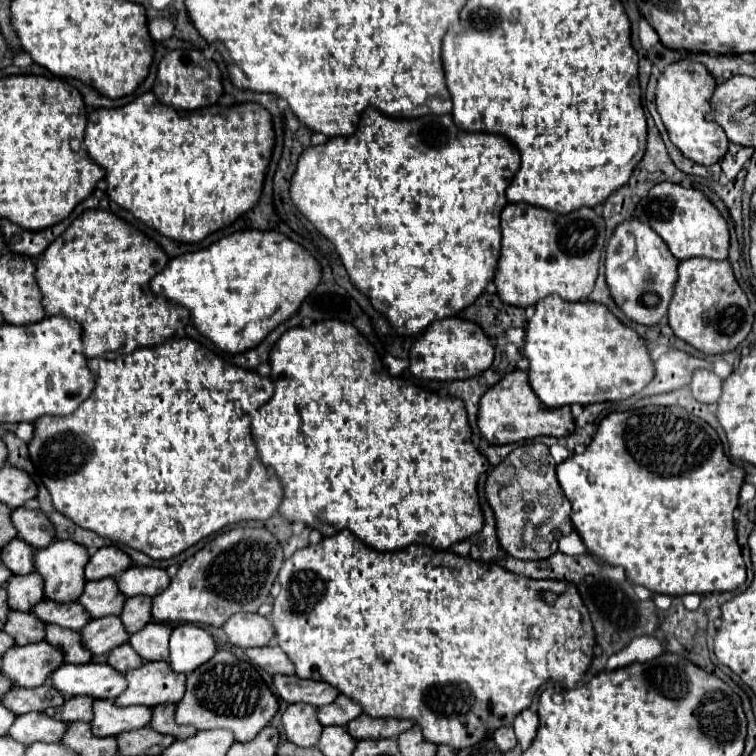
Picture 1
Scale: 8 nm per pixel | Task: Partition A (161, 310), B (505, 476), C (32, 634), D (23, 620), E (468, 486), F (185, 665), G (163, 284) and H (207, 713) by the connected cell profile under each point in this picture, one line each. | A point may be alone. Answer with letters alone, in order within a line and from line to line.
A
B
C D
E
F
G
H

